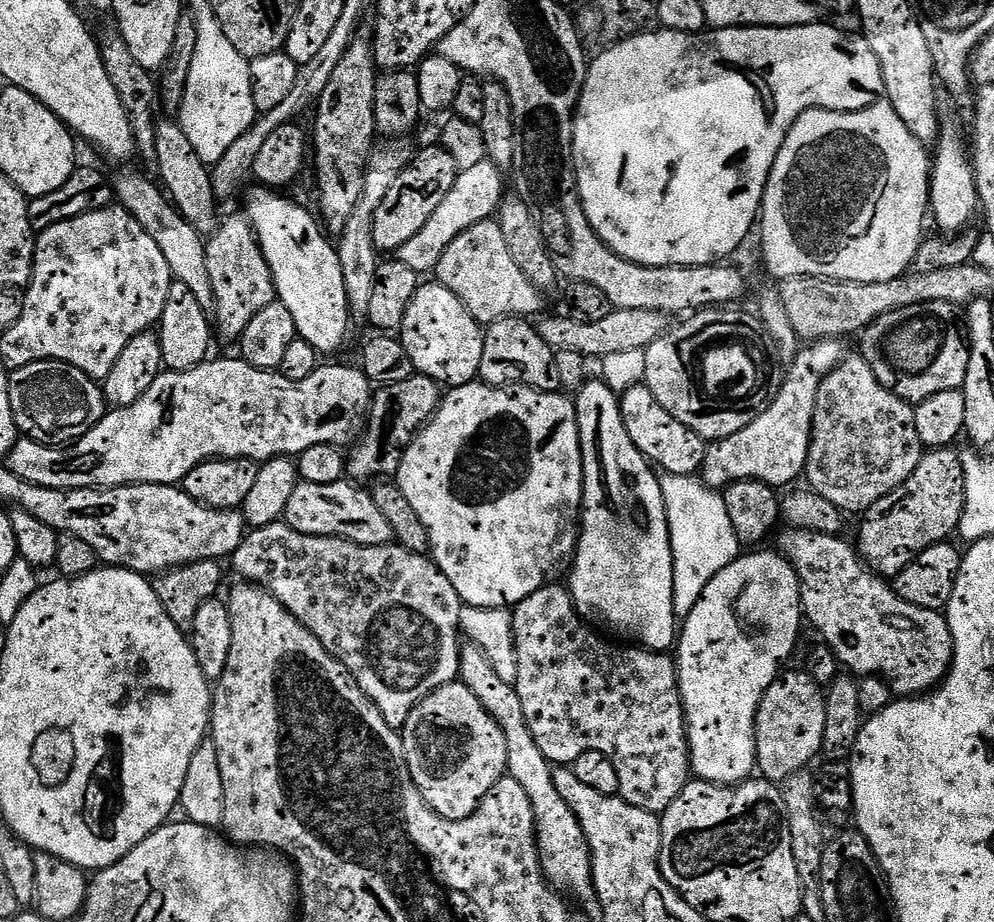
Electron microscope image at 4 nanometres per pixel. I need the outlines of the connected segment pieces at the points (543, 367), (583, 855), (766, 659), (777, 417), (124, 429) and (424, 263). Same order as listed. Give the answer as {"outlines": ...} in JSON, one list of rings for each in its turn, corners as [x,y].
{"outlines":[[[[509,318],[487,325],[479,379],[493,388],[534,388],[538,392],[560,392],[559,374],[553,365],[554,353],[527,319]]],[[[464,642],[460,646],[459,679],[482,702],[482,706],[498,722],[502,734],[506,734],[508,747],[507,775],[512,776],[522,785],[522,790],[530,797],[536,815],[536,834],[540,846],[540,863],[549,877],[568,876],[568,880],[576,888],[589,887],[592,884],[592,854],[588,850],[588,839],[580,829],[578,818],[566,806],[562,794],[558,794],[558,786],[554,786],[553,765],[538,750],[538,742],[534,742],[534,734],[530,734],[530,726],[526,722],[526,714],[522,712],[522,698],[518,698],[515,687],[509,681],[498,676],[498,670],[490,662],[479,645]]],[[[764,550],[749,551],[752,552],[749,554],[749,556],[747,556],[747,554],[739,555],[736,557],[734,562],[730,562],[730,566],[726,566],[726,570],[722,570],[718,574],[714,574],[714,578],[706,586],[706,590],[702,594],[702,598],[698,598],[698,602],[694,606],[694,610],[690,610],[690,614],[687,616],[687,618],[685,618],[685,620],[683,620],[682,627],[678,632],[678,647],[674,652],[674,663],[676,665],[676,679],[678,681],[678,687],[680,690],[680,702],[684,706],[684,718],[686,721],[686,731],[688,734],[688,754],[690,757],[690,768],[691,771],[695,773],[697,777],[699,777],[699,779],[706,780],[709,784],[737,786],[743,784],[745,780],[749,779],[749,777],[751,777],[753,773],[757,771],[758,763],[756,761],[756,715],[758,714],[760,703],[766,694],[766,690],[770,690],[770,686],[776,680],[780,679],[782,675],[782,669],[785,667],[783,664],[786,663],[792,655],[794,655],[798,648],[798,644],[788,644],[788,642],[786,642],[786,644],[770,644],[770,642],[768,642],[768,638],[764,638],[764,640],[756,640],[756,642],[750,642],[750,640],[746,640],[746,638],[744,638],[744,634],[742,634],[742,632],[720,632],[720,630],[734,630],[734,628],[724,628],[724,624],[726,624],[726,622],[730,622],[730,620],[726,620],[726,618],[730,618],[730,614],[732,614],[732,602],[734,602],[734,598],[738,596],[738,592],[742,590],[742,586],[744,586],[748,580],[752,580],[752,578],[756,576],[756,570],[758,570],[758,566],[772,566],[772,568],[782,568],[782,572],[784,572],[784,568],[786,568],[786,572],[789,572],[789,570],[792,569],[792,564],[789,563],[788,560],[785,560],[783,555],[777,554],[775,551],[773,551],[774,553],[760,551]]],[[[843,339],[817,340],[801,347],[796,359],[791,361],[784,377],[784,384],[780,393],[772,399],[772,405],[750,426],[738,430],[738,434],[730,434],[730,438],[715,441],[704,453],[702,479],[710,488],[723,490],[735,480],[760,480],[763,484],[771,484],[773,488],[783,489],[783,484],[792,484],[796,479],[805,475],[808,466],[808,445],[814,422],[814,410],[818,402],[820,382],[831,375],[833,371],[846,359]]],[[[209,358],[197,368],[191,368],[188,372],[161,371],[158,378],[154,378],[154,386],[125,408],[113,407],[105,411],[104,416],[98,423],[91,425],[85,436],[79,437],[74,446],[53,446],[51,444],[39,444],[36,440],[27,438],[17,439],[15,447],[6,457],[6,466],[18,478],[22,478],[31,484],[37,484],[43,488],[62,488],[65,490],[103,490],[105,488],[123,488],[129,484],[170,484],[179,485],[194,470],[194,466],[204,463],[206,460],[255,460],[263,462],[272,460],[276,456],[286,456],[289,458],[299,457],[301,452],[310,450],[310,446],[322,446],[323,444],[334,444],[337,446],[355,445],[361,439],[366,428],[366,421],[370,416],[370,409],[374,403],[374,385],[359,367],[347,368],[344,364],[328,364],[318,366],[310,378],[302,378],[302,382],[295,384],[290,382],[290,378],[281,376],[279,371],[255,368],[252,364],[247,364],[242,358],[236,360],[215,360]]],[[[491,162],[463,169],[457,175],[450,194],[446,194],[446,202],[442,202],[442,206],[438,206],[438,210],[430,214],[430,222],[426,222],[426,226],[422,226],[422,230],[410,242],[400,247],[398,259],[417,274],[431,273],[438,266],[442,254],[446,254],[446,246],[450,246],[450,242],[454,242],[458,234],[470,230],[470,226],[478,222],[493,219],[497,215],[500,200],[506,191],[504,176],[500,172],[503,172],[501,165]]]]}

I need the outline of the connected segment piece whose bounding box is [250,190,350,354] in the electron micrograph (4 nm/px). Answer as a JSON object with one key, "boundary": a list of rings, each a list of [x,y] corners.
{"boundary":[[[268,190],[252,204],[250,219],[256,230],[256,237],[260,242],[260,249],[264,251],[266,262],[272,271],[272,278],[276,282],[276,295],[279,303],[290,310],[290,318],[294,318],[294,326],[299,339],[310,342],[317,353],[336,352],[348,340],[348,312],[350,305],[346,292],[346,282],[342,274],[339,251],[320,233],[316,220],[300,204],[292,200],[283,200],[283,195]]]}

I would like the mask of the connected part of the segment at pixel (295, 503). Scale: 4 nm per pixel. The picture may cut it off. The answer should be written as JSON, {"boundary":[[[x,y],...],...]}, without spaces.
{"boundary":[[[347,479],[333,484],[297,484],[293,497],[286,506],[283,519],[294,530],[311,536],[339,536],[362,546],[382,546],[393,543],[390,522],[382,510],[374,506],[371,491],[355,488]]]}

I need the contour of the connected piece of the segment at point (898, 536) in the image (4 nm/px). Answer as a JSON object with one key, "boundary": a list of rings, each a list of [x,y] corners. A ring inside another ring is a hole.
{"boundary":[[[955,447],[934,448],[921,456],[914,474],[900,488],[894,489],[873,508],[863,513],[858,551],[873,572],[894,578],[906,566],[917,563],[930,546],[945,543],[960,527],[967,502],[964,489],[965,461],[960,461]]]}

